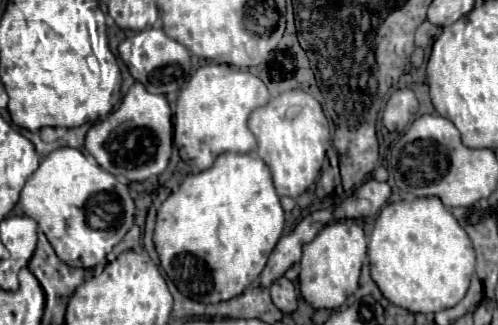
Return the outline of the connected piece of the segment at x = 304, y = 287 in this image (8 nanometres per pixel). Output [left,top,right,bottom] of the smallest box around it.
[300,222,366,308]

